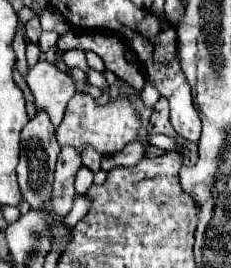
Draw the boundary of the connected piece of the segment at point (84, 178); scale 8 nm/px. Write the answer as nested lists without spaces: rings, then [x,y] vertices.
[[[81,167],[77,171],[77,177],[75,177],[75,191],[83,195],[91,187],[91,183],[93,183],[93,173],[87,167]]]

